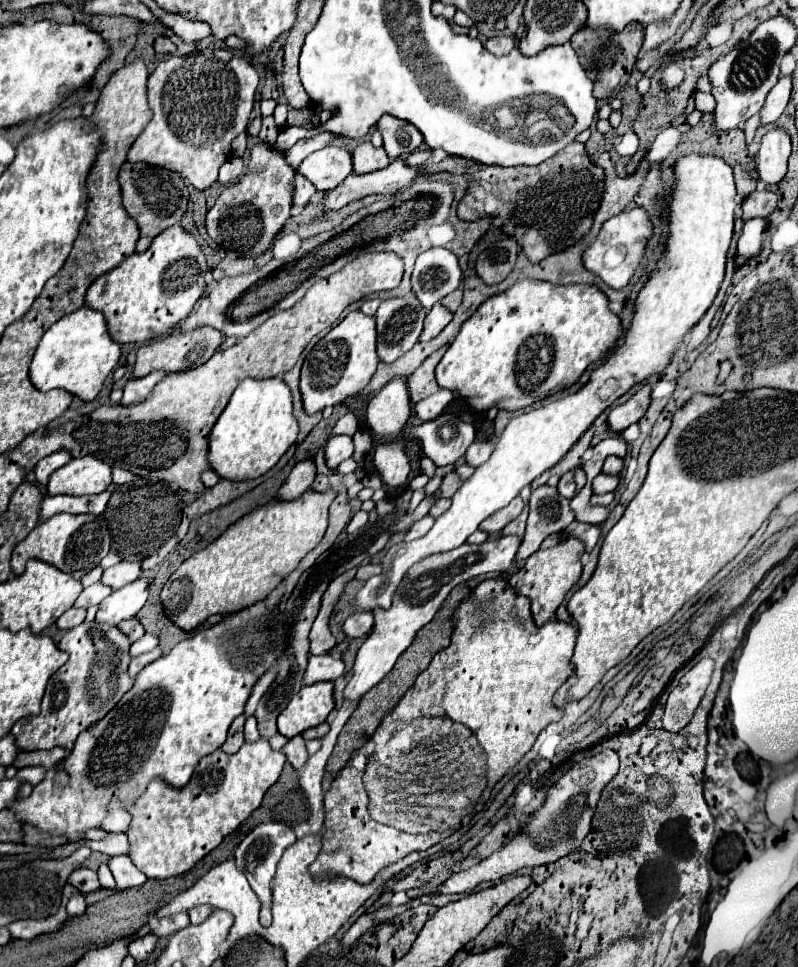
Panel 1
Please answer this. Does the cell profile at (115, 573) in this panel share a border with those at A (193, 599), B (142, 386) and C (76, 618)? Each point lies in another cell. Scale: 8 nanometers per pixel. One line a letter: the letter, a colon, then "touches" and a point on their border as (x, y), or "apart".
A: apart
B: apart
C: apart

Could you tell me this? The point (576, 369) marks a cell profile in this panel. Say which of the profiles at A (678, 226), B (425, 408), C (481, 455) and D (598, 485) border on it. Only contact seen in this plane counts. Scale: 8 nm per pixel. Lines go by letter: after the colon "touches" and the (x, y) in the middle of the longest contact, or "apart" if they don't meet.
A: touches (608, 353)
B: touches (450, 390)
C: apart
D: apart

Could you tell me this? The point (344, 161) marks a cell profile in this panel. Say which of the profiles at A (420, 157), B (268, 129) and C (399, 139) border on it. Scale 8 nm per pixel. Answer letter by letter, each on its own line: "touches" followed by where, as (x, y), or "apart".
A: apart
B: apart
C: apart

